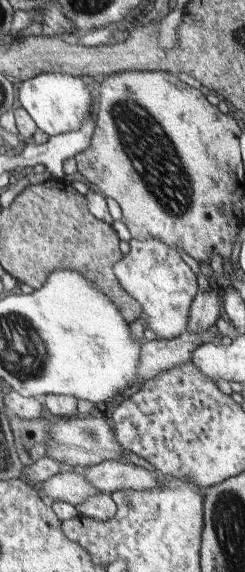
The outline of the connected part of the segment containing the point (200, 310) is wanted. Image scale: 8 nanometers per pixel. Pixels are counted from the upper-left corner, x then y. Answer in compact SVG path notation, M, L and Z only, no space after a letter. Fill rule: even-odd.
M215 286L209 291L199 291L190 305L190 316L185 331L203 332L219 318L220 295Z

